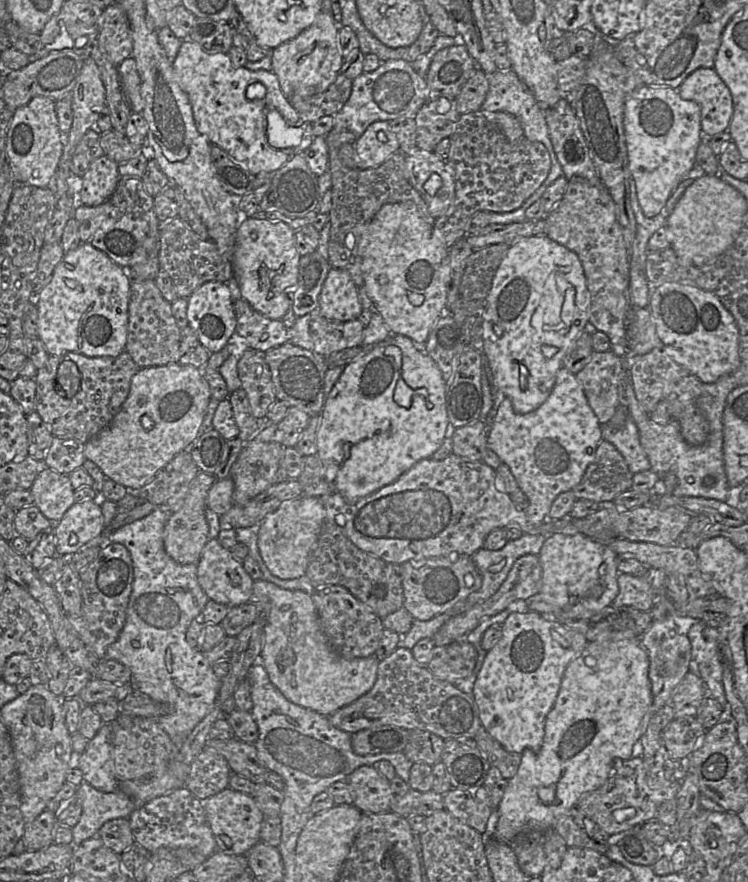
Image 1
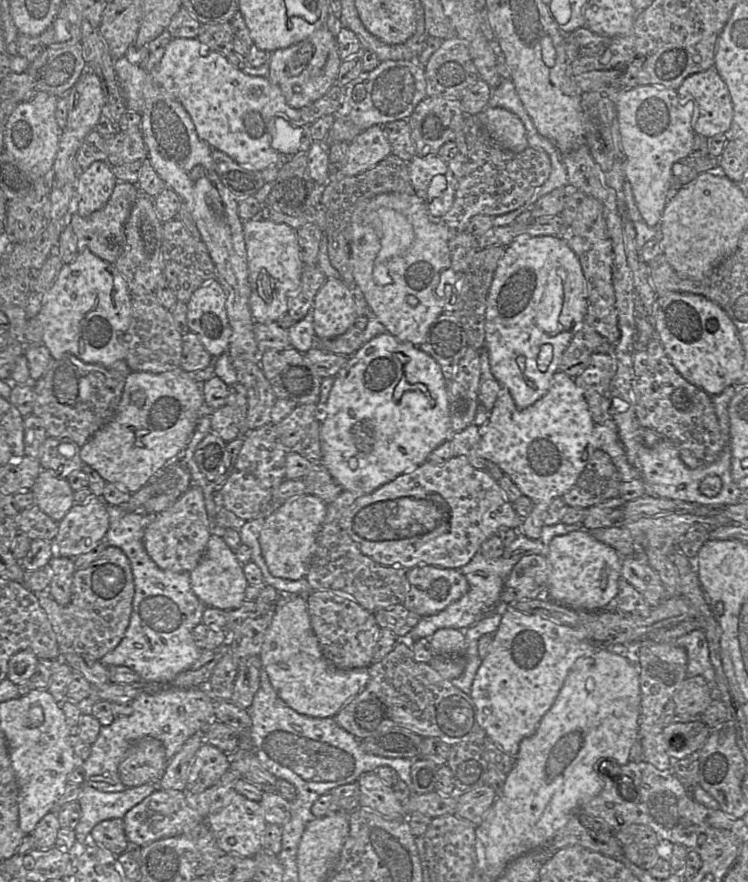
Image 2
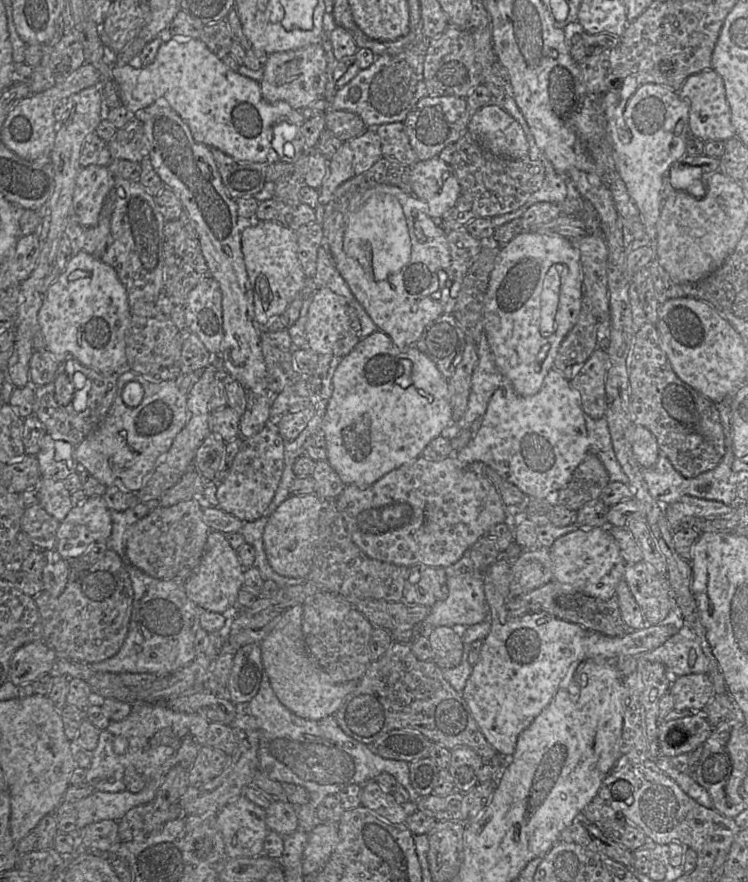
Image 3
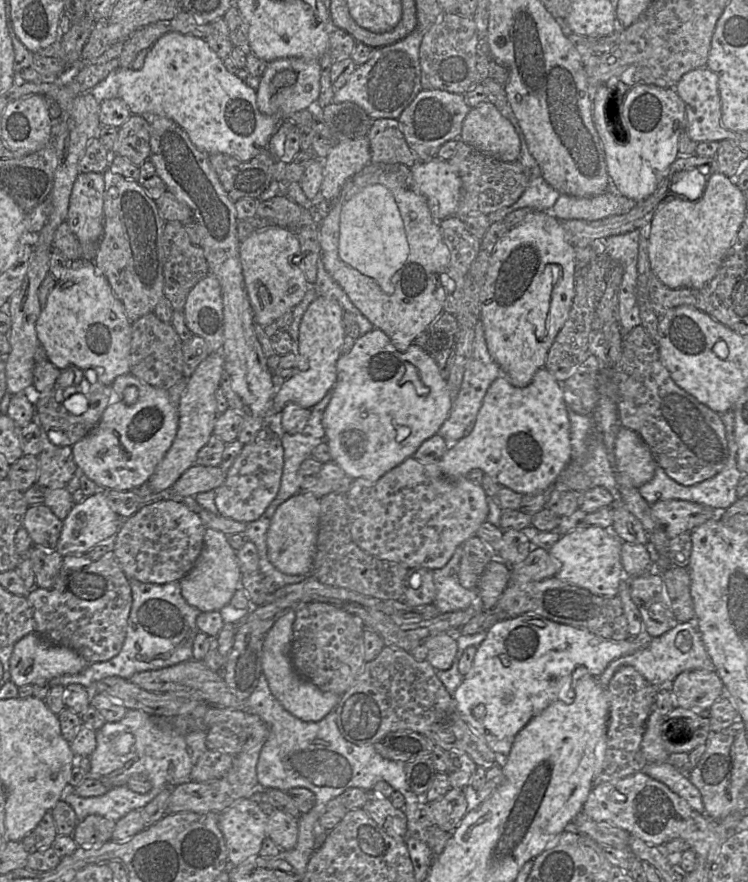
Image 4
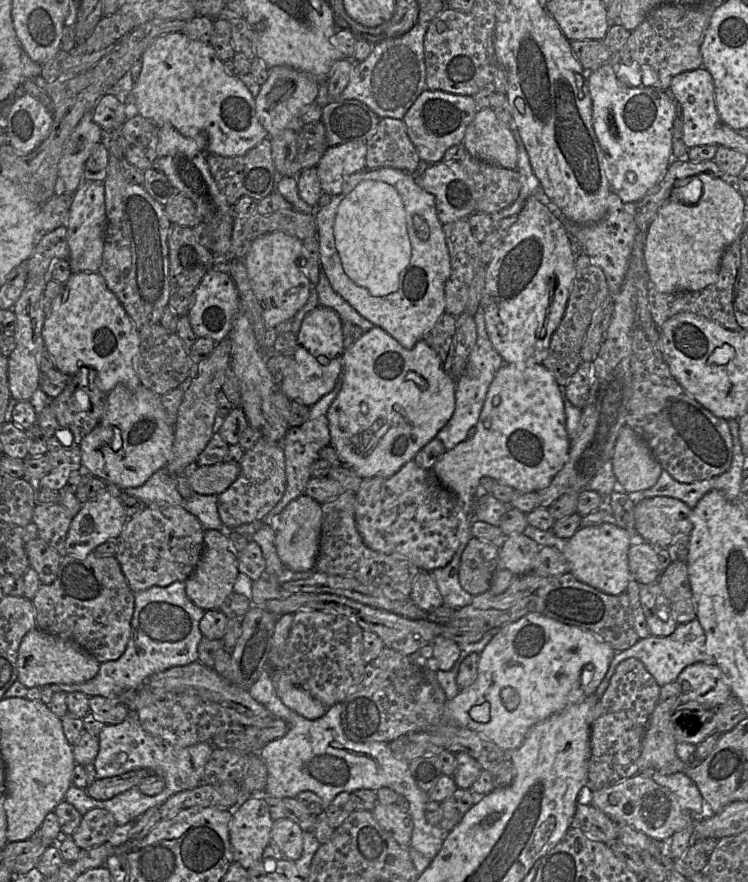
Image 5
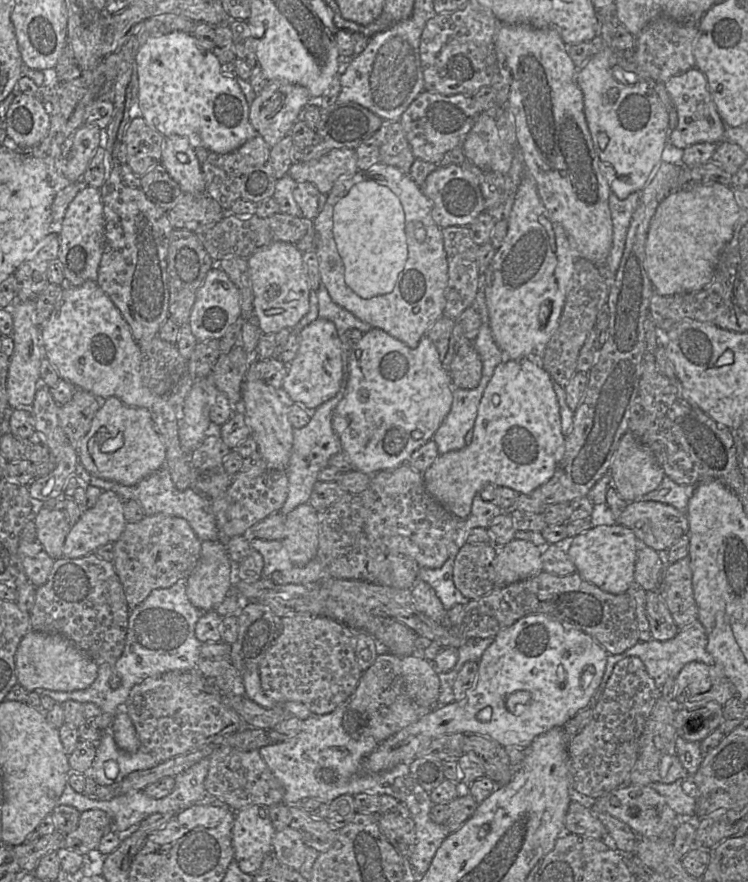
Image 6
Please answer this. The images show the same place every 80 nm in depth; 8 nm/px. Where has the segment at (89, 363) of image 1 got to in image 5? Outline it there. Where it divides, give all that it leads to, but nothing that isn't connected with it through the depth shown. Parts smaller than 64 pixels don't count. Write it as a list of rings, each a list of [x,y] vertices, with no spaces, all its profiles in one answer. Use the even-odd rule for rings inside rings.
[[[81,367],[73,376],[63,391],[50,400],[50,408],[53,411],[58,424],[71,431],[73,444],[80,445],[83,438],[88,435],[101,421],[106,407],[107,393],[102,392],[96,385],[96,371],[87,367]]]

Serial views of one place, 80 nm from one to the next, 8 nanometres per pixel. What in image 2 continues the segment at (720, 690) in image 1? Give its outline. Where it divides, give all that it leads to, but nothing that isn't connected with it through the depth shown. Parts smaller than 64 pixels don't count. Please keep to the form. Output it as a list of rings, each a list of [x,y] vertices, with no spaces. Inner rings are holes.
[[[693,630],[673,641],[687,653],[687,677],[702,676],[711,687],[715,687],[715,670],[709,658],[709,648],[705,632]]]

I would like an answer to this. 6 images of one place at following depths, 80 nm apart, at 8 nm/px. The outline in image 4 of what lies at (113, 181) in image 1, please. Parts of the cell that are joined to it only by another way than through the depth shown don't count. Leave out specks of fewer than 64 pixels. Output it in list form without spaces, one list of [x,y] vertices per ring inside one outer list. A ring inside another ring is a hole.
[[[80,172],[74,182],[67,223],[79,240],[82,260],[94,261],[104,234],[104,173]]]

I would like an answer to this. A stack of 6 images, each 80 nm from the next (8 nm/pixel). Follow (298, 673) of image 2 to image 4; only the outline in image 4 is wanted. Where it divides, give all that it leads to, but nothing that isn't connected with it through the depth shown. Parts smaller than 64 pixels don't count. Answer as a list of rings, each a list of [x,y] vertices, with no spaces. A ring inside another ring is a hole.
[[[292,609],[281,616],[265,635],[262,669],[271,693],[289,713],[305,722],[318,722],[338,705],[341,695],[321,691],[312,682],[301,677],[294,669],[290,648],[295,619],[296,610]]]

